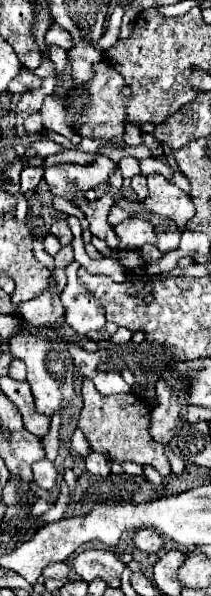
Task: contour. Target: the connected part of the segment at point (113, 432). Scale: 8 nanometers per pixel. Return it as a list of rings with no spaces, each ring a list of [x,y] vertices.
[[[84,378],[82,386],[82,396],[84,396],[84,406],[78,418],[78,426],[84,432],[86,440],[90,442],[90,448],[100,454],[108,454],[110,460],[116,462],[136,462],[142,466],[152,466],[160,472],[160,476],[170,474],[170,462],[166,458],[166,446],[158,444],[150,438],[148,434],[148,424],[150,424],[150,406],[142,402],[142,398],[134,394],[122,394],[122,396],[102,396],[96,388],[94,382]]]

